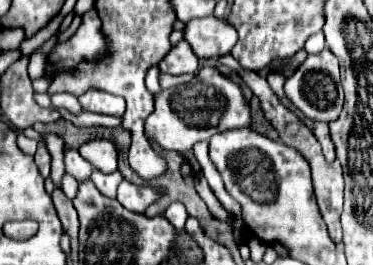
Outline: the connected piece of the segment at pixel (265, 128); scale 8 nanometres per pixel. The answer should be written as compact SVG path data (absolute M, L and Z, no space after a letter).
M251 101L251 109L253 109L253 123L251 123L251 129L257 129L259 133L271 137L271 139L277 139L277 131L271 127L271 123L265 119L259 103Z

